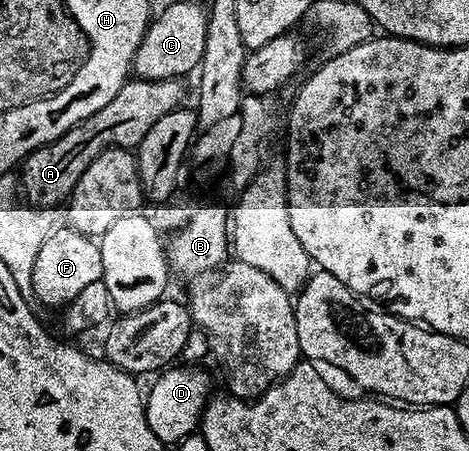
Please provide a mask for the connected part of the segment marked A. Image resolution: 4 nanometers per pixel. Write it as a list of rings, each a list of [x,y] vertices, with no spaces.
[[[129,79],[102,107],[102,111],[94,111],[92,117],[79,121],[72,129],[67,129],[58,139],[48,145],[38,147],[33,153],[28,154],[22,162],[18,173],[18,181],[22,186],[29,202],[37,207],[48,205],[63,206],[71,197],[78,179],[82,179],[82,171],[102,155],[102,151],[113,147],[132,149],[139,146],[140,140],[170,111],[181,108],[184,101],[184,84],[180,79],[162,79],[161,81],[141,81]]]

